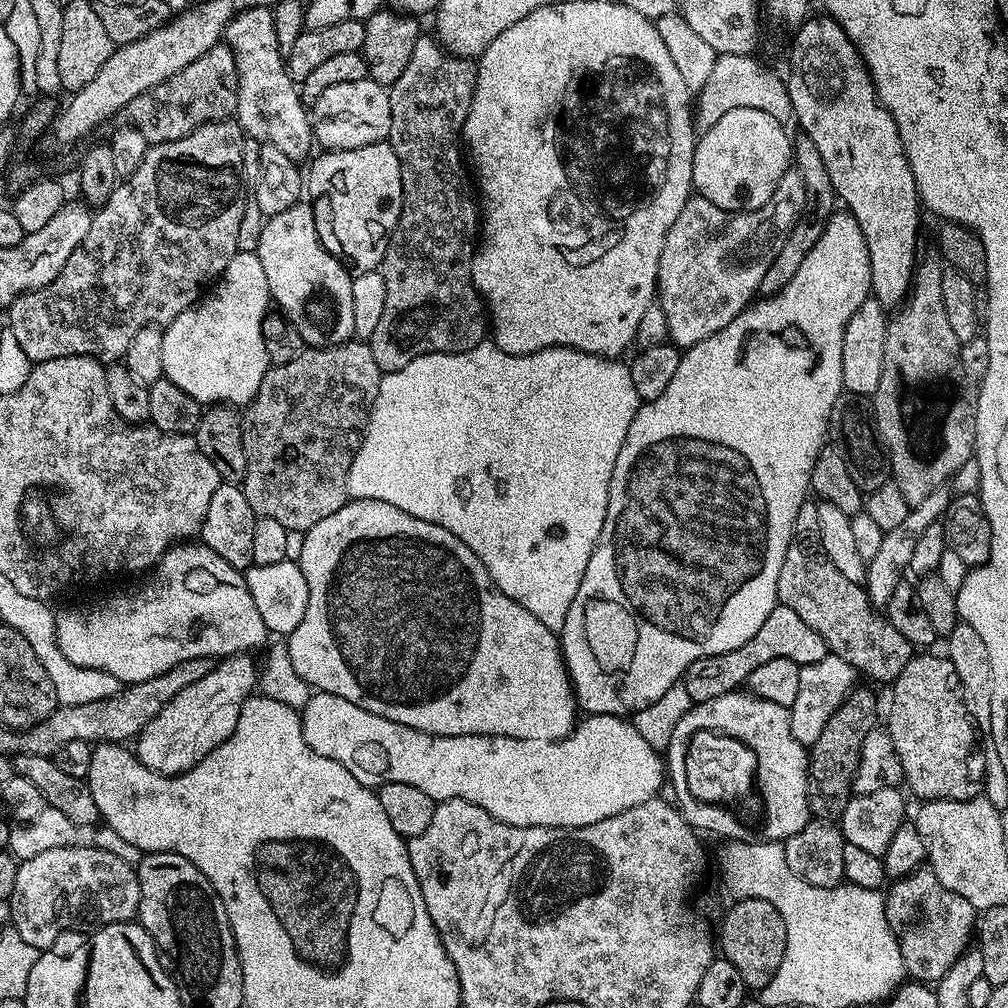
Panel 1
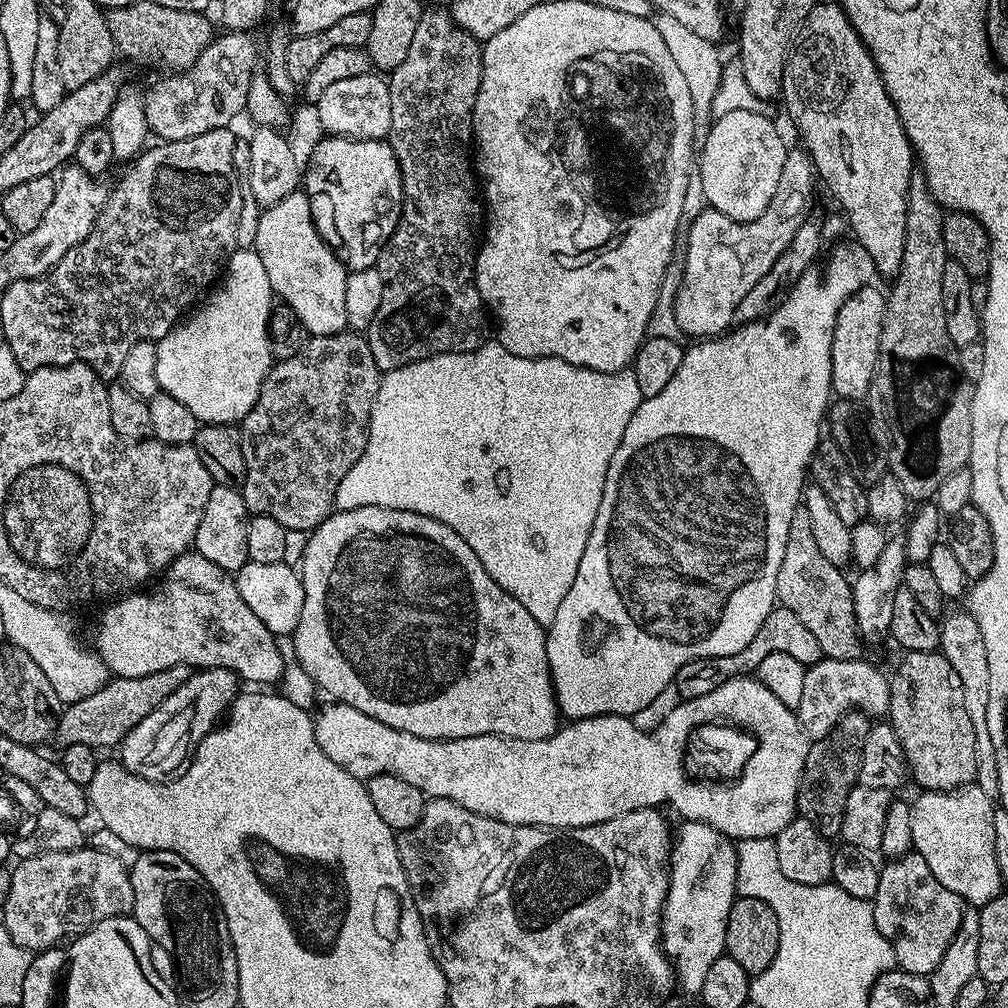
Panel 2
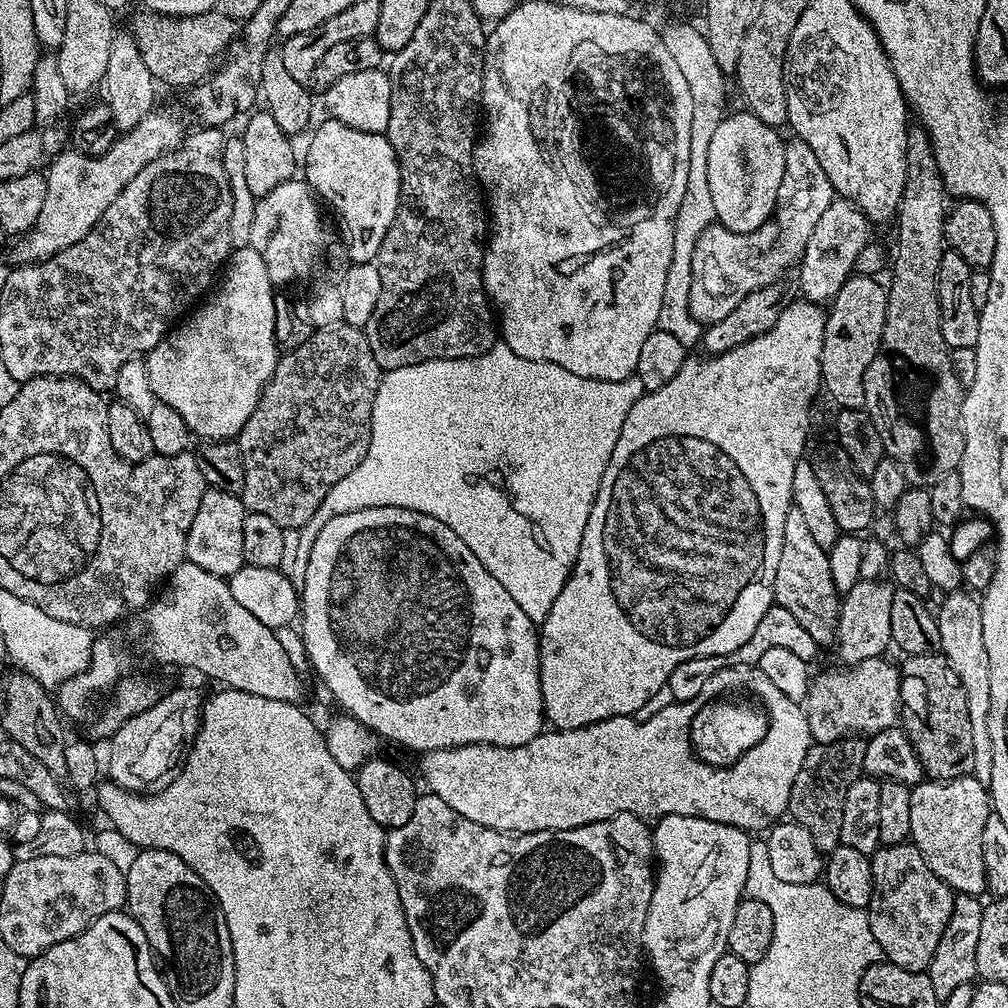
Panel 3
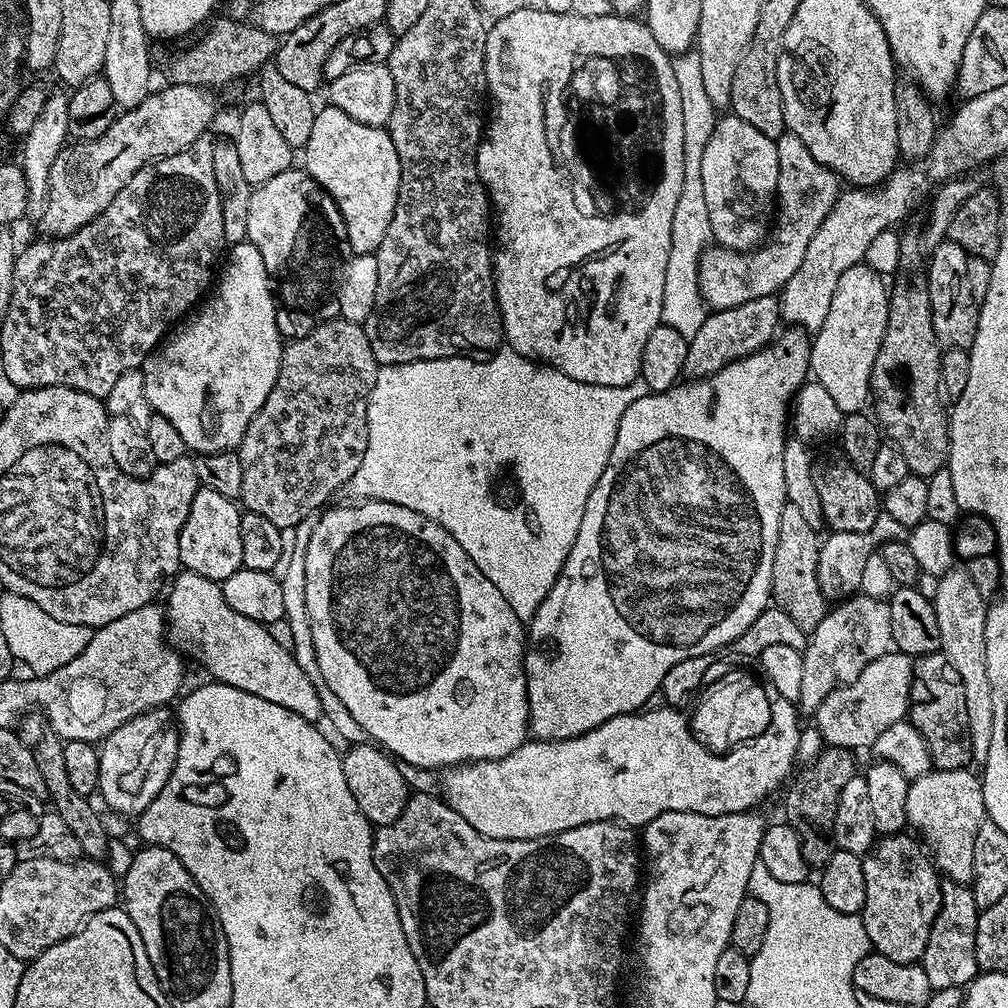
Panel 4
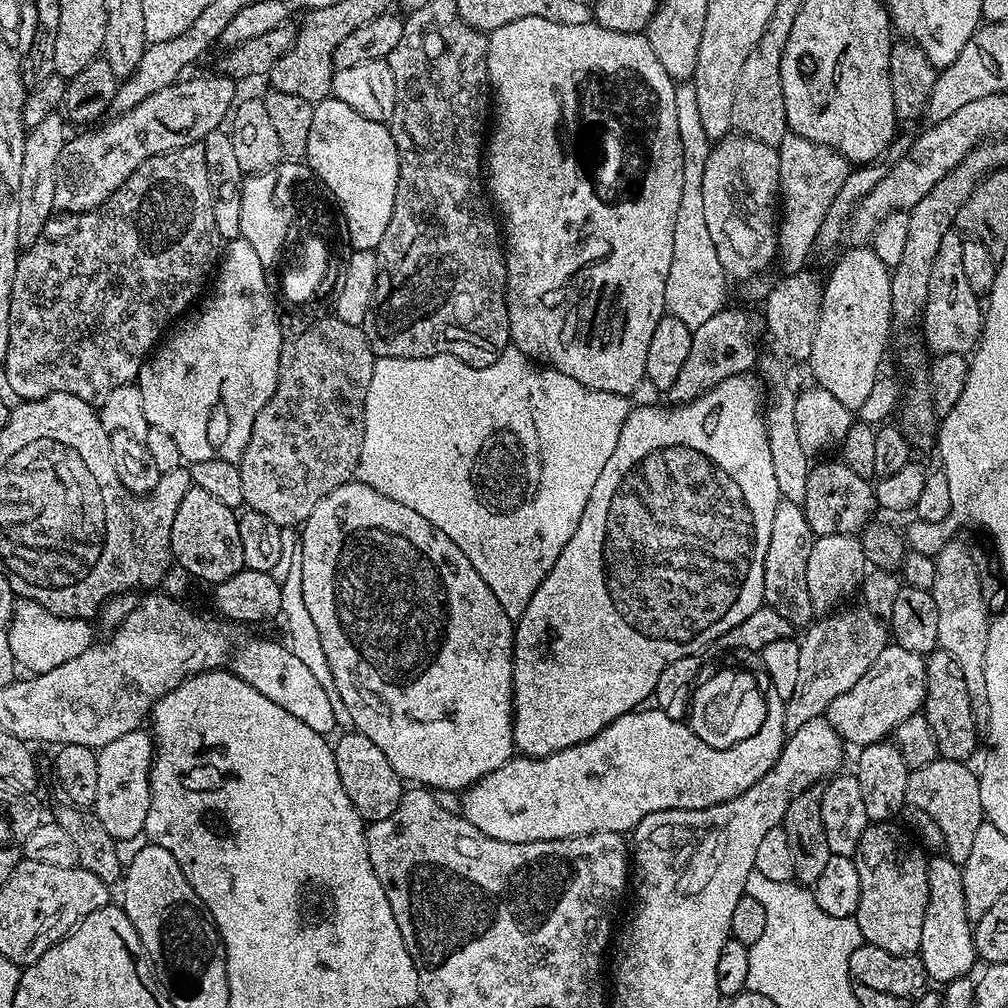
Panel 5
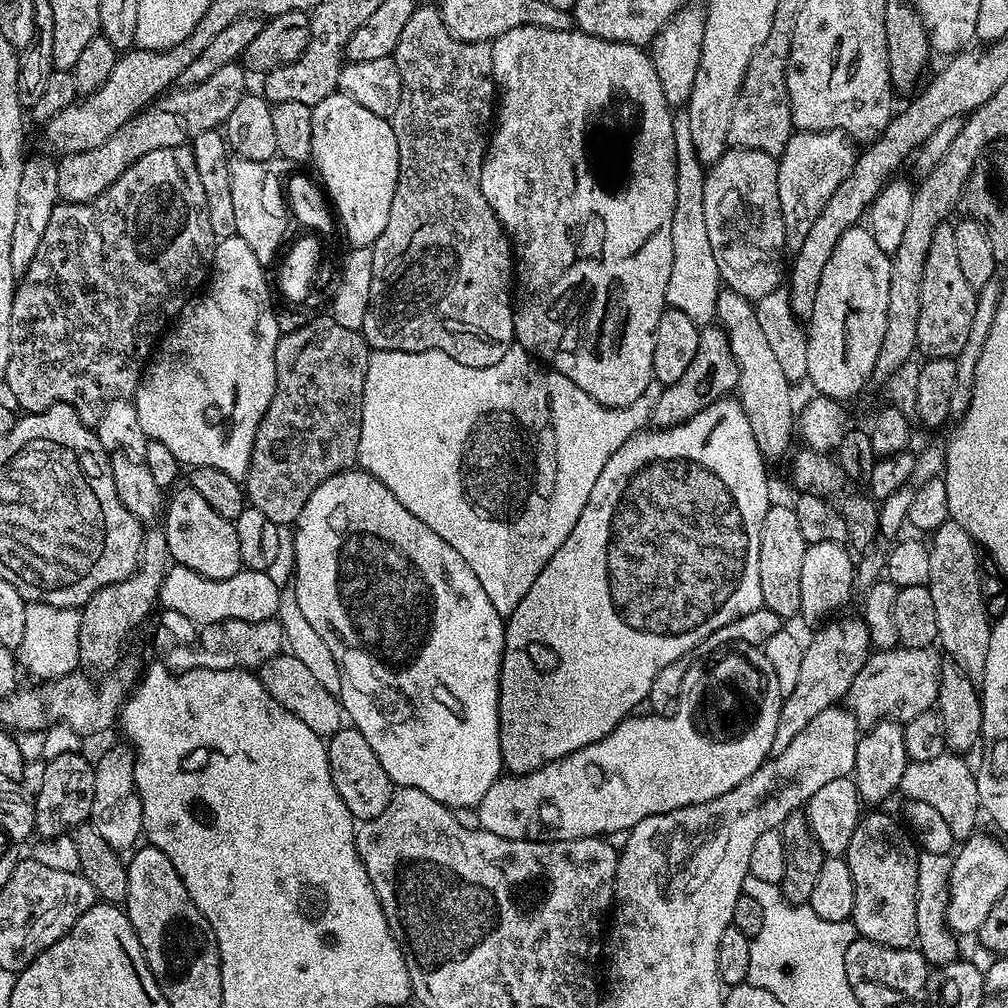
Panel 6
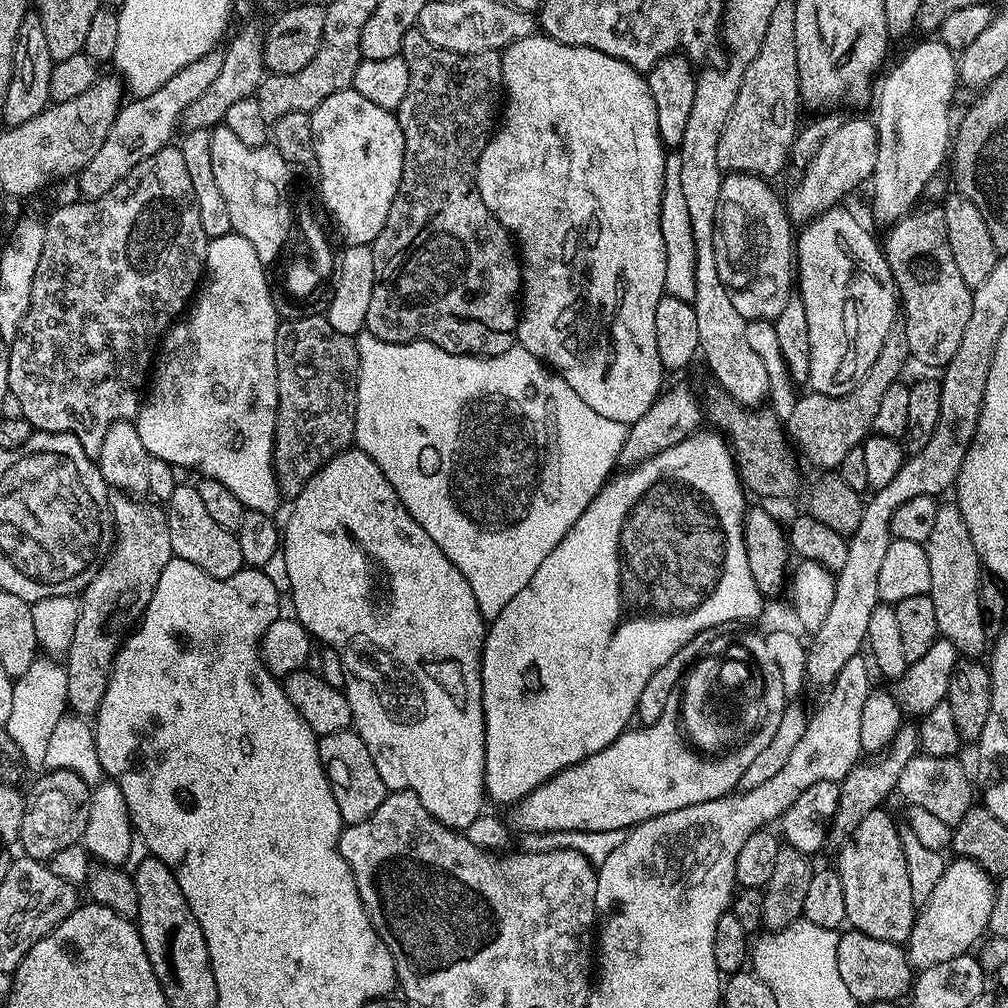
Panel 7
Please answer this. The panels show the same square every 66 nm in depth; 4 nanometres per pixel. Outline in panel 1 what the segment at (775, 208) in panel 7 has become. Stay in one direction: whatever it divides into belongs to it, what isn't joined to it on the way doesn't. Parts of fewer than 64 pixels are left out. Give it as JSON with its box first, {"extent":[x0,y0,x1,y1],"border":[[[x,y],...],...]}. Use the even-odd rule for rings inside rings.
{"extent":[692,110,794,212],"border":[[[730,110],[715,122],[710,130],[698,136],[692,163],[693,189],[710,202],[714,202],[714,206],[727,212],[749,212],[761,208],[763,204],[770,202],[770,194],[774,194],[782,174],[789,172],[790,165],[793,163],[794,140],[791,135],[788,137],[786,129],[788,128],[783,123],[776,121],[763,110]]]}

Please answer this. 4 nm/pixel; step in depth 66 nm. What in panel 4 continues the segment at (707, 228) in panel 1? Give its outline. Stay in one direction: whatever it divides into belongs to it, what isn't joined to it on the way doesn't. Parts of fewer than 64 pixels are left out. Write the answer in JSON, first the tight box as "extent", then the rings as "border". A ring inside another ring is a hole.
{"extent":[698,130,842,310],"border":[[[785,130],[781,136],[775,137],[776,149],[778,150],[778,186],[776,187],[776,202],[774,208],[774,223],[771,225],[770,231],[766,239],[759,246],[745,251],[741,254],[739,251],[722,248],[719,246],[709,246],[705,248],[702,258],[700,259],[700,269],[698,270],[698,280],[700,282],[700,289],[702,290],[702,298],[709,309],[715,310],[718,308],[733,308],[734,306],[742,306],[742,302],[750,302],[750,298],[766,298],[767,296],[776,296],[782,288],[786,286],[790,278],[793,277],[795,270],[802,263],[802,258],[805,257],[806,250],[809,249],[809,243],[813,241],[814,234],[817,233],[818,228],[823,222],[823,219],[829,214],[831,208],[836,202],[837,196],[842,191],[841,181],[838,179],[832,169],[826,167],[822,162],[818,162],[818,158],[814,158],[814,154],[810,154],[810,150],[806,150],[806,146],[802,142],[802,138],[798,138],[792,132]]]}

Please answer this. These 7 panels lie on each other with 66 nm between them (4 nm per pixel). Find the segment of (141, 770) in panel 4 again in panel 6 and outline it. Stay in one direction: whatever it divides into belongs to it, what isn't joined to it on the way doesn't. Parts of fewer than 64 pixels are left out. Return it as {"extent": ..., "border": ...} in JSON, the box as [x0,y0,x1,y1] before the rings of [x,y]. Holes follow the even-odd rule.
{"extent":[90,747,144,850],"border":[[[127,747],[124,748],[112,748],[101,760],[95,761],[96,785],[90,817],[94,830],[98,830],[98,834],[102,834],[102,838],[106,838],[106,842],[110,842],[110,846],[117,850],[125,850],[124,848],[128,847],[131,849],[137,843],[135,840],[141,839],[144,830],[142,802],[136,792],[134,776],[136,758]]]}

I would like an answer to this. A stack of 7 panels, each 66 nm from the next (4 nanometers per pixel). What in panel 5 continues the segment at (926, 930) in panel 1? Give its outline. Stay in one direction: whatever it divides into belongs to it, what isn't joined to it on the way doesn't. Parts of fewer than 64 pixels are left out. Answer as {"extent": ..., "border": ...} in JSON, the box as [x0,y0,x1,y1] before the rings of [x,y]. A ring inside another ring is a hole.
{"extent":[854,822,929,956],"border":[[[872,822],[862,834],[858,842],[858,850],[854,857],[858,870],[858,886],[862,894],[858,894],[858,910],[854,919],[860,927],[861,937],[867,943],[878,946],[882,950],[890,950],[890,954],[899,956],[915,956],[920,951],[922,942],[922,918],[926,918],[928,905],[928,862],[929,857],[899,828],[896,822]]]}

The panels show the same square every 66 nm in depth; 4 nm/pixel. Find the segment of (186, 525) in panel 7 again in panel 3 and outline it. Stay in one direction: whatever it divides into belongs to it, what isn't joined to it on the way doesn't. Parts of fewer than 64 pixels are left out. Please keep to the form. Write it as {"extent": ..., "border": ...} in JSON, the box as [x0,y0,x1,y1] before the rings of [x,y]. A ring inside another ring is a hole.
{"extent":[185,487,245,578],"border":[[[205,487],[198,510],[194,513],[194,522],[190,525],[190,534],[186,534],[185,561],[225,578],[235,574],[245,565],[242,554],[242,522],[245,515],[244,501],[237,493]]]}

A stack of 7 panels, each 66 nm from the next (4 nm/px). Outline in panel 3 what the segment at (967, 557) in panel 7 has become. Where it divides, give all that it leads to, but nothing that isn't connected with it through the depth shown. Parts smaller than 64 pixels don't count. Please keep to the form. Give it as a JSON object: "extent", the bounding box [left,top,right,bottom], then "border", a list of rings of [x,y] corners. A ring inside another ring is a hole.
{"extent":[935,590,992,785],"border":[[[957,590],[947,593],[944,603],[935,613],[940,639],[940,652],[948,659],[948,664],[958,674],[958,682],[962,682],[962,690],[966,690],[966,710],[970,710],[970,734],[974,734],[974,772],[978,782],[987,785],[990,782],[992,769],[992,743],[988,729],[990,714],[990,666],[992,660],[986,658],[986,642],[982,642],[982,610],[979,599],[971,591]]]}

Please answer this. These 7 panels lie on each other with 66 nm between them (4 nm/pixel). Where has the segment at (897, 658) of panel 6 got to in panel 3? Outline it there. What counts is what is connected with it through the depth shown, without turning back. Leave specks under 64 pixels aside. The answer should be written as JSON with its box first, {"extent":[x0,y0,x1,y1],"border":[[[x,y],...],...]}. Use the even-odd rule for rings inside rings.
{"extent":[806,656,902,744],"border":[[[875,656],[861,664],[835,666],[813,679],[808,686],[806,711],[810,734],[817,744],[832,743],[848,737],[867,738],[893,727],[900,714],[902,672],[888,661]]]}

